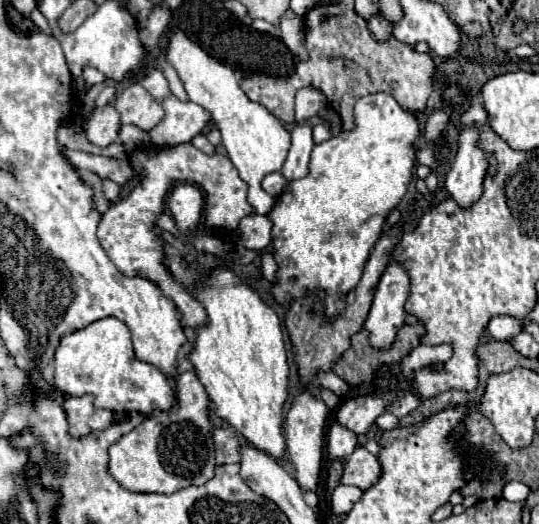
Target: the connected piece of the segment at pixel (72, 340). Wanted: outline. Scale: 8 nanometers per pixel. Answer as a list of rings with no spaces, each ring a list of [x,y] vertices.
[[[115,317],[99,319],[81,331],[73,331],[73,333],[61,337],[61,343],[55,353],[55,387],[61,393],[73,395],[73,397],[93,395],[95,407],[115,412],[138,411],[143,415],[151,415],[157,409],[167,413],[177,405],[175,389],[169,385],[169,379],[157,367],[143,363],[135,357],[133,345],[131,345],[131,333],[129,333],[127,325]]]

